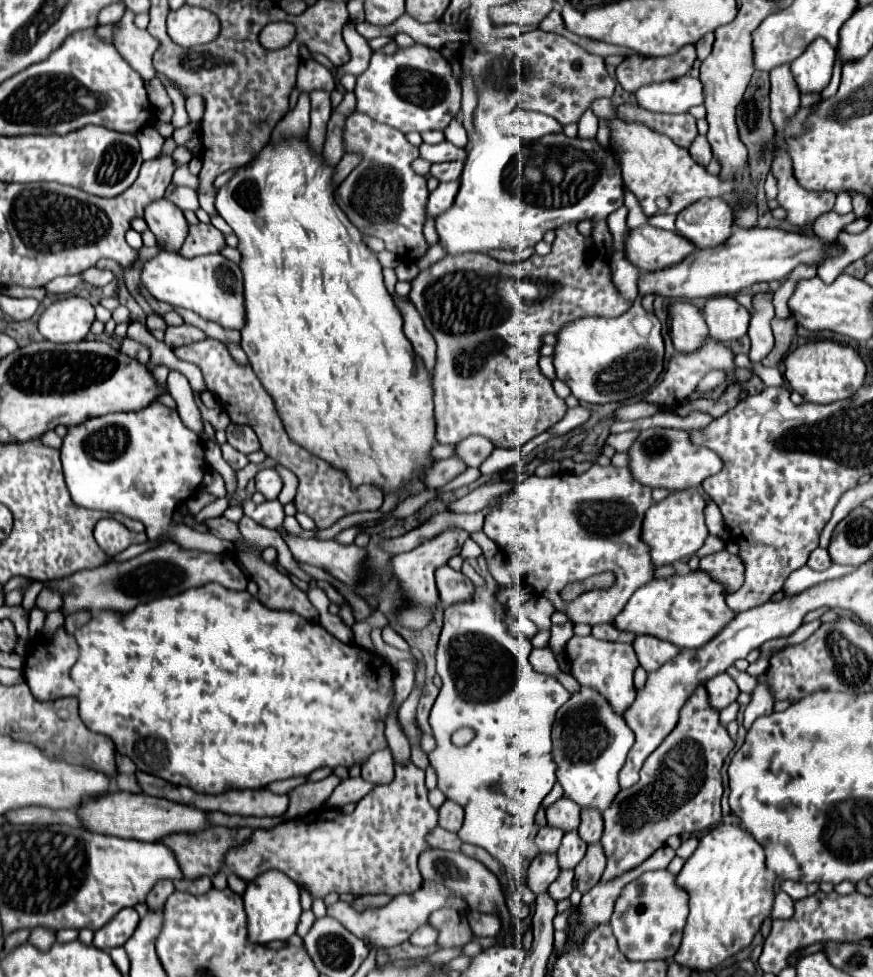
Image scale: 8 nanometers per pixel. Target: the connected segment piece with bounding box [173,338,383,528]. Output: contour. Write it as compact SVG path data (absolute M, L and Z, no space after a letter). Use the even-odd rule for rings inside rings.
M207 338L203 342L179 346L173 352L175 352L177 358L181 358L185 362L193 362L195 366L199 366L201 372L203 372L207 388L219 398L219 402L225 408L225 412L229 414L231 422L251 426L257 432L257 436L259 436L261 450L267 456L271 456L277 462L281 462L285 468L289 468L299 478L295 506L297 506L299 512L309 514L315 520L317 528L329 528L339 518L343 518L347 514L353 514L353 512L379 510L381 508L381 504L383 504L381 488L375 488L375 486L369 486L369 484L353 488L349 476L343 474L343 470L339 470L339 468L331 466L329 462L313 456L311 452L307 452L305 448L301 448L299 444L295 444L289 438L289 434L285 432L283 420L281 420L271 396L265 392L265 388L261 386L259 378L251 370L251 366L239 366L227 354L227 348L223 346L223 342Z

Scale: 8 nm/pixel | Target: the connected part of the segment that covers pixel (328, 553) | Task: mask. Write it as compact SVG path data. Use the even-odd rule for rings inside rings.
M279 528L281 538L287 542L293 558L303 564L313 564L327 570L337 580L353 586L361 576L361 562L365 550L355 544L339 544L337 540L303 538Z

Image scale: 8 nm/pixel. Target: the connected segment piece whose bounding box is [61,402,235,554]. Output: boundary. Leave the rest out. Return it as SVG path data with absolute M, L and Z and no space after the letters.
M157 402L157 406L147 406L139 412L111 412L99 418L89 418L81 424L69 426L67 436L61 444L61 462L65 484L71 494L71 500L81 508L95 508L103 512L121 512L145 524L145 534L149 540L157 540L161 534L169 534L183 548L197 548L201 552L233 552L235 546L231 542L223 542L213 534L193 532L185 524L173 524L173 512L179 502L185 502L197 492L203 484L203 476L207 470L205 450L201 440L193 430L189 430L177 410L171 410Z

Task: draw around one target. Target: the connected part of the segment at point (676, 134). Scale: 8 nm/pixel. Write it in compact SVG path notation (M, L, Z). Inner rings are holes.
M621 104L617 110L619 110L619 116L623 116L625 120L639 120L651 126L653 130L657 130L659 134L669 136L673 142L677 142L683 148L687 148L697 136L695 118L687 112L685 114L655 114L633 104Z

